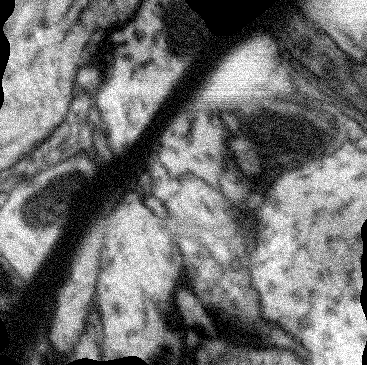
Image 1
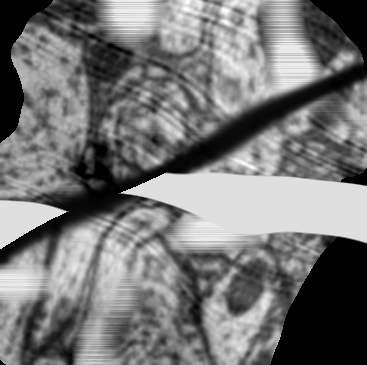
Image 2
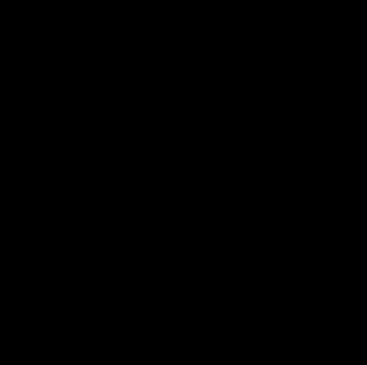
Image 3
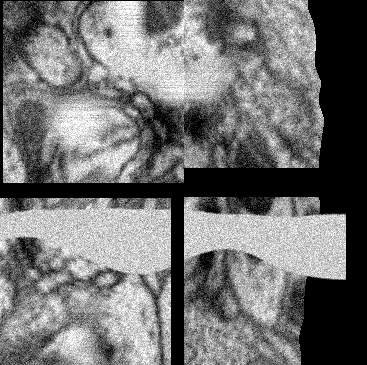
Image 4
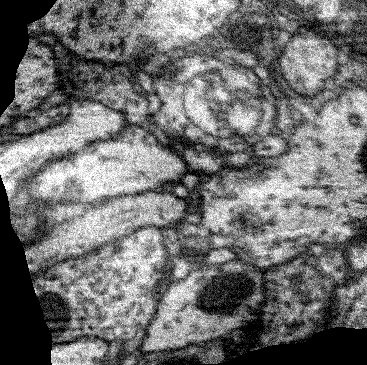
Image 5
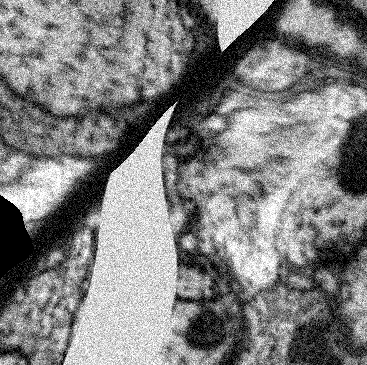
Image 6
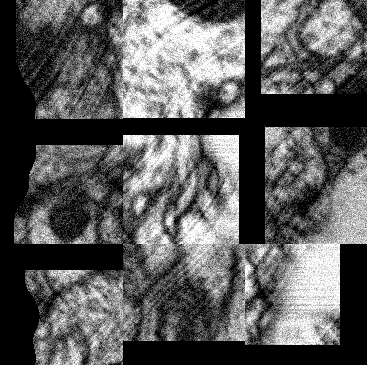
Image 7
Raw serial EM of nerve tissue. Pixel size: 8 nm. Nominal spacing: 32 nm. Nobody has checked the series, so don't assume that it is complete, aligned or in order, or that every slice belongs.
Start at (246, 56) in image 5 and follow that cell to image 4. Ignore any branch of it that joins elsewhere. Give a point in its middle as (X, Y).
(48, 144)

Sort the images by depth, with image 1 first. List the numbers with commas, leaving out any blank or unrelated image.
1, 4, 5, 2, 7, 6

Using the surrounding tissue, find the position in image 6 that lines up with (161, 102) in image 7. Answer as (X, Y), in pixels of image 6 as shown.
(228, 214)

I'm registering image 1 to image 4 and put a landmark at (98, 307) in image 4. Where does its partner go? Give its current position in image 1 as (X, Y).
(170, 249)

